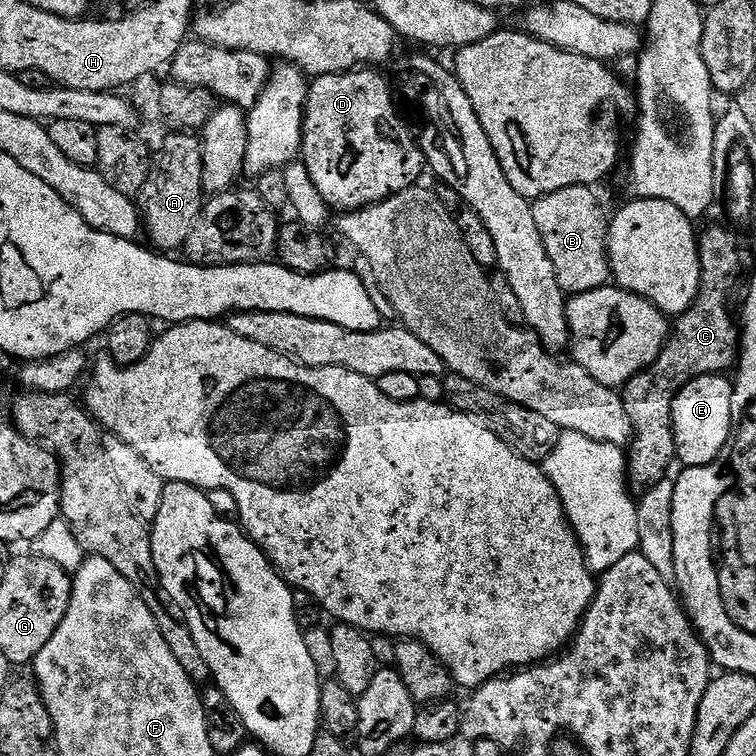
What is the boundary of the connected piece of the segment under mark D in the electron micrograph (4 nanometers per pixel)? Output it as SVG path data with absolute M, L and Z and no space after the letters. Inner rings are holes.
M364 66L359 70L353 70L351 72L339 72L333 76L315 77L308 86L308 97L304 103L304 147L302 149L302 163L306 170L309 171L311 181L318 188L318 193L325 200L329 209L336 211L337 208L337 213L340 214L356 212L359 208L368 208L372 204L381 204L386 198L390 198L402 190L417 187L421 183L420 175L426 172L424 152L420 149L417 137L413 133L412 136L408 133L409 125L402 119L401 113L394 103L393 89L390 87L389 81L387 84L376 72L379 71Z

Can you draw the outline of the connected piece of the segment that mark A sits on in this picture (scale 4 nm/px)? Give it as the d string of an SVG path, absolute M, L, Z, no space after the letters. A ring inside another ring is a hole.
M172 132L160 144L160 149L151 153L148 161L148 177L146 178L146 186L142 186L138 197L138 211L142 217L142 232L146 237L148 235L147 243L151 245L155 251L161 254L176 254L181 251L186 242L186 238L190 238L190 230L194 230L194 222L198 222L198 214L204 209L206 203L206 193L202 186L202 146L200 145L201 137L196 134L189 134L187 132Z

